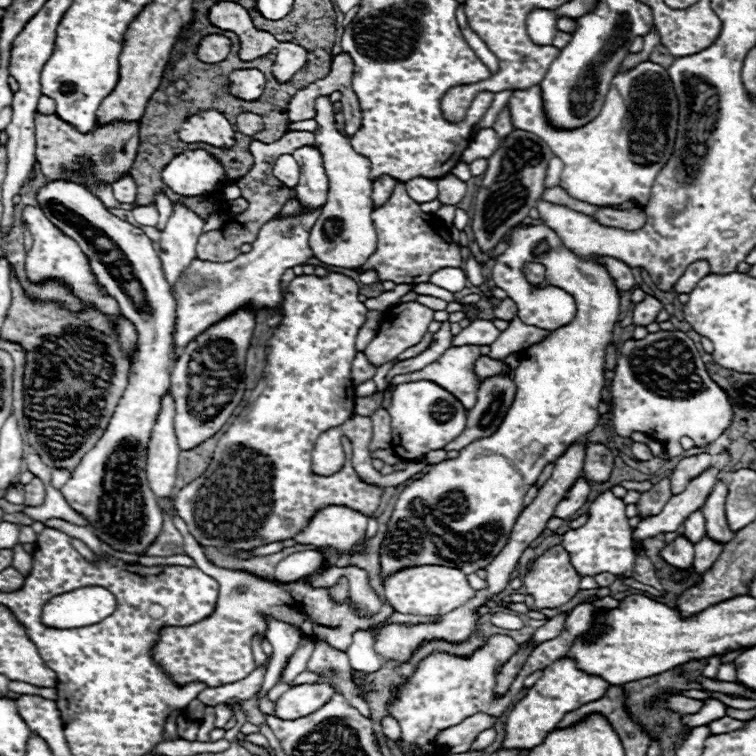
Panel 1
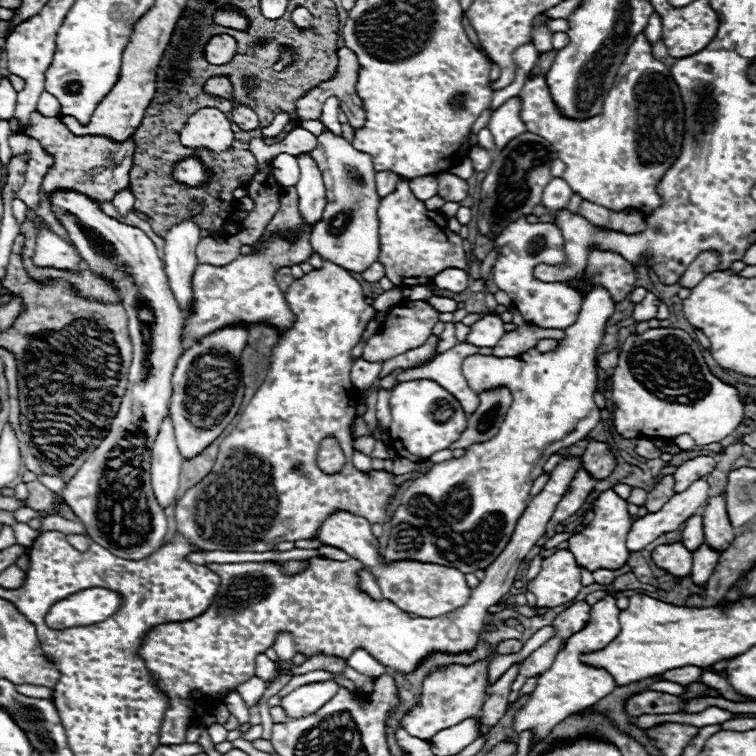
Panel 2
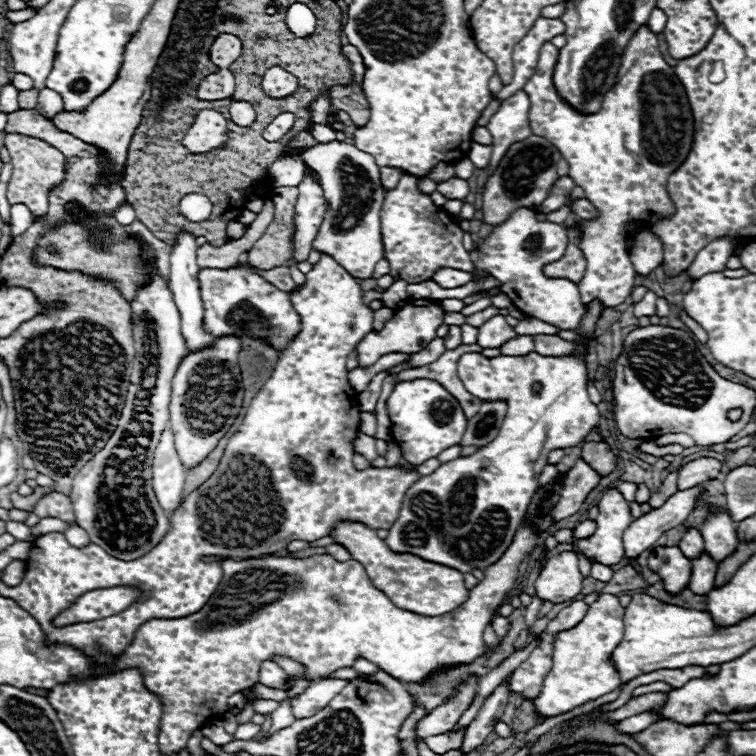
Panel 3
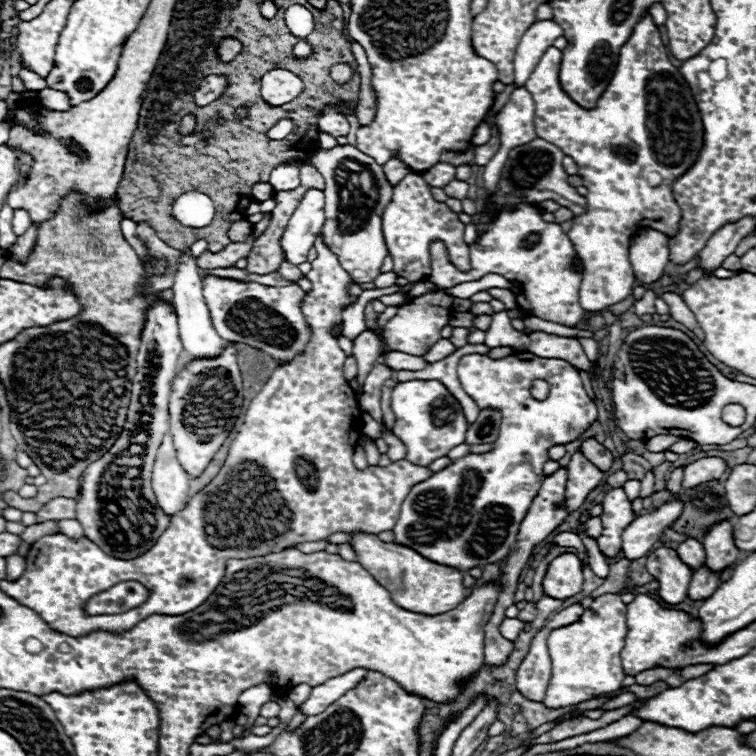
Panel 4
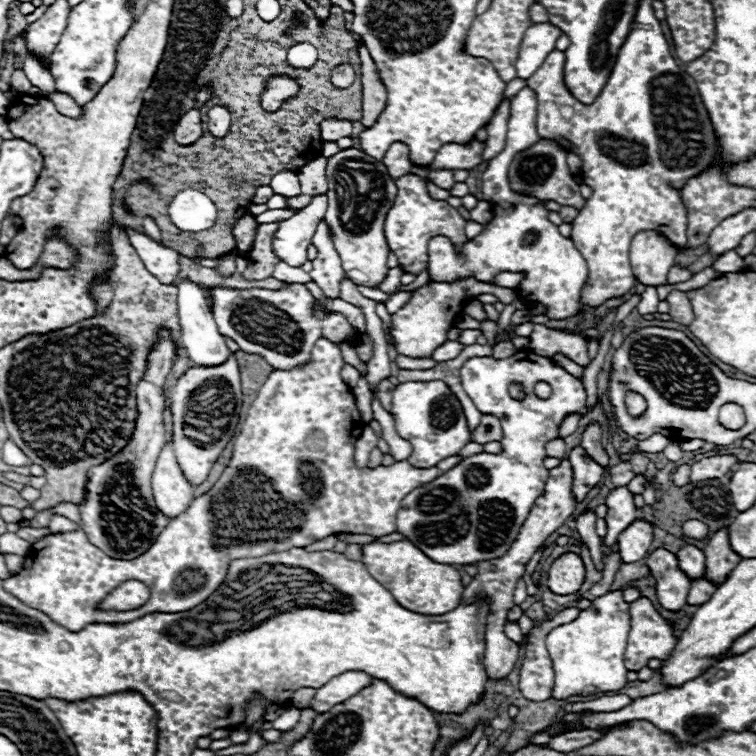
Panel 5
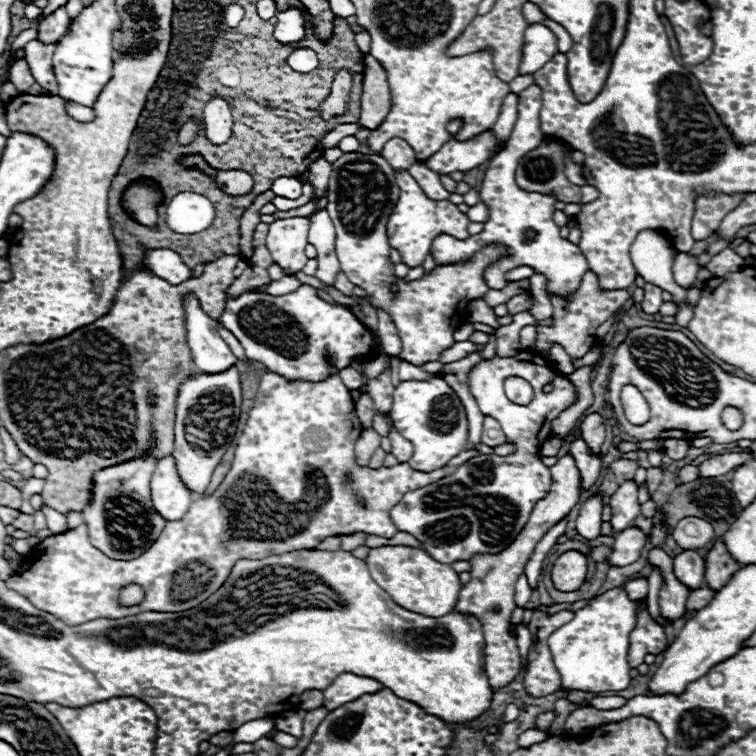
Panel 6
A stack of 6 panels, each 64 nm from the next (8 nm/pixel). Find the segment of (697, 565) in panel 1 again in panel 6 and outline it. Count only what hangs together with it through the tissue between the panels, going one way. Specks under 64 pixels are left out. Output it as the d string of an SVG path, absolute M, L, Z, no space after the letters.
M700 588L700 590L694 590L694 592L690 592L690 596L688 596L688 610L694 610L694 612L698 612L698 610L702 610L702 608L706 608L708 606L708 602L712 602L712 598L714 598L714 592L710 590L710 588Z

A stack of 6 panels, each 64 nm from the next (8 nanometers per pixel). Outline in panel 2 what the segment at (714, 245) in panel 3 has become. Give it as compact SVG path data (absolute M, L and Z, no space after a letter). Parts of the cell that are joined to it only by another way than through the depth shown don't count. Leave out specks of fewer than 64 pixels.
M716 250L702 252L702 254L688 266L688 270L682 274L680 284L692 288L692 286L696 286L706 274L716 272L718 266L720 266L720 254L718 254Z

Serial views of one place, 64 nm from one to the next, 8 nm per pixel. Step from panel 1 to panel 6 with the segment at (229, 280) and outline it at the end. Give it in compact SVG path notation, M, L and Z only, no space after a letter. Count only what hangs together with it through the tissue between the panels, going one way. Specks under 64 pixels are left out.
M306 284L286 296L262 292L226 300L220 322L240 340L248 358L262 362L270 372L284 376L288 382L322 382L332 374L332 366L344 370L352 360L368 362L378 356L374 334L346 306L322 300L315 288Z

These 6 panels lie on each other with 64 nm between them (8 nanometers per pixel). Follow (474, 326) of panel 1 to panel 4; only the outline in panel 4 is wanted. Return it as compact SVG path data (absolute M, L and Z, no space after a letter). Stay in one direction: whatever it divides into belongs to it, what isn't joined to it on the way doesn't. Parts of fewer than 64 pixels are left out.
M506 310L496 312L492 316L492 326L486 332L486 346L498 348L498 346L514 346L514 348L528 348L529 336L515 330L510 322L510 316Z

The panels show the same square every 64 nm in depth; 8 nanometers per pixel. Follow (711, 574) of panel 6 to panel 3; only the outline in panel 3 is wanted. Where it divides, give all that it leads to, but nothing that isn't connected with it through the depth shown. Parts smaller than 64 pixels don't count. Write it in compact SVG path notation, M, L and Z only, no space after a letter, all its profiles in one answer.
M712 514L712 518L708 518L702 526L702 538L708 556L712 556L718 564L732 556L738 548L736 524L728 514Z

